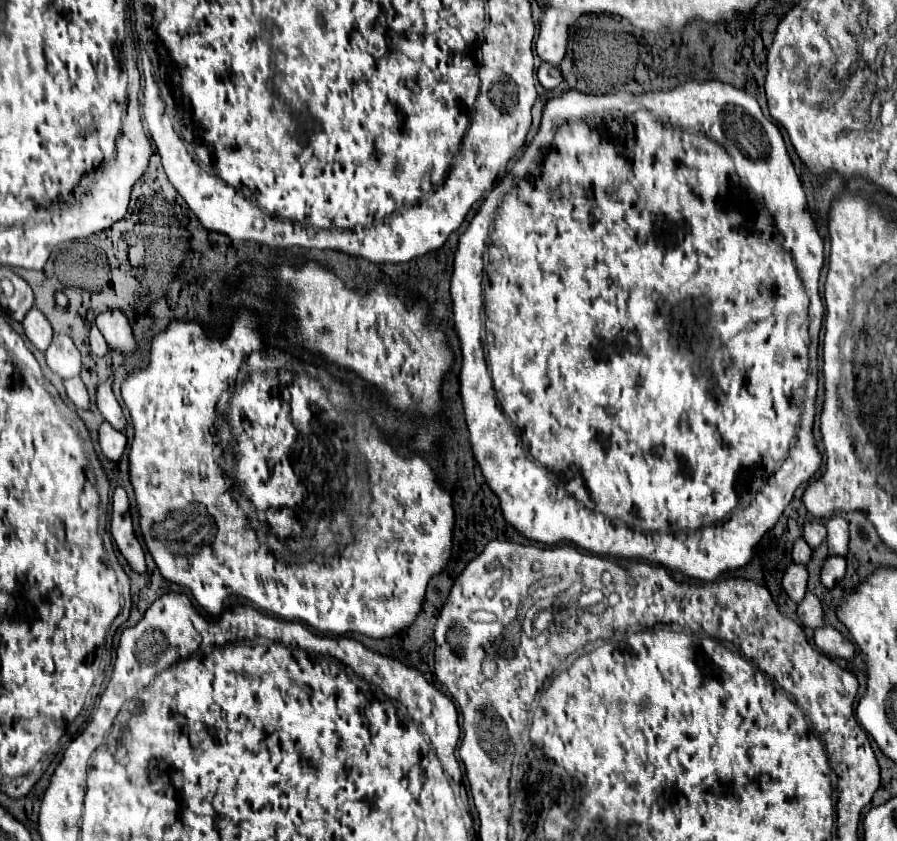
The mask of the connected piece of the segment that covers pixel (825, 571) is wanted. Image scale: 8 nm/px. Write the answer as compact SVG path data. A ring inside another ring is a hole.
M830 556L826 562L824 562L824 568L822 568L822 574L820 574L820 580L826 588L834 588L846 574L846 560L840 558L840 556Z

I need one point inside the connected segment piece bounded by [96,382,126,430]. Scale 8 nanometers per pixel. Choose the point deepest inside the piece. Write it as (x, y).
(110, 407)

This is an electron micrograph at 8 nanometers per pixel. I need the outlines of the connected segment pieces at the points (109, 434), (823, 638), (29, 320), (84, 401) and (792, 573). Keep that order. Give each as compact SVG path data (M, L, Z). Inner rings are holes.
M106 422L100 426L98 434L100 434L102 452L108 456L108 460L118 460L124 454L124 448L126 448L126 434L114 430Z
M822 626L814 632L814 642L818 650L832 658L852 658L856 654L856 648L850 640L846 640L836 628Z
M32 308L24 322L24 332L28 336L28 340L38 348L38 350L46 350L50 346L50 340L52 340L52 324L48 322L48 318L38 310L38 308Z
M78 376L64 380L64 386L66 386L66 392L68 392L68 398L76 404L76 408L82 408L82 410L88 410L90 408L88 390L86 390L84 382Z
M788 564L786 572L784 572L784 578L782 578L782 586L786 590L786 594L794 600L794 602L800 602L806 594L806 584L808 584L808 572L804 566L800 564Z

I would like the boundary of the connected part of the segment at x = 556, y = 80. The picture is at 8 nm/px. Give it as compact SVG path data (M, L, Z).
M544 62L544 64L538 68L538 80L540 80L540 84L542 84L546 90L552 90L552 88L556 88L556 86L562 82L562 74L560 74L560 70L558 70L556 66Z

